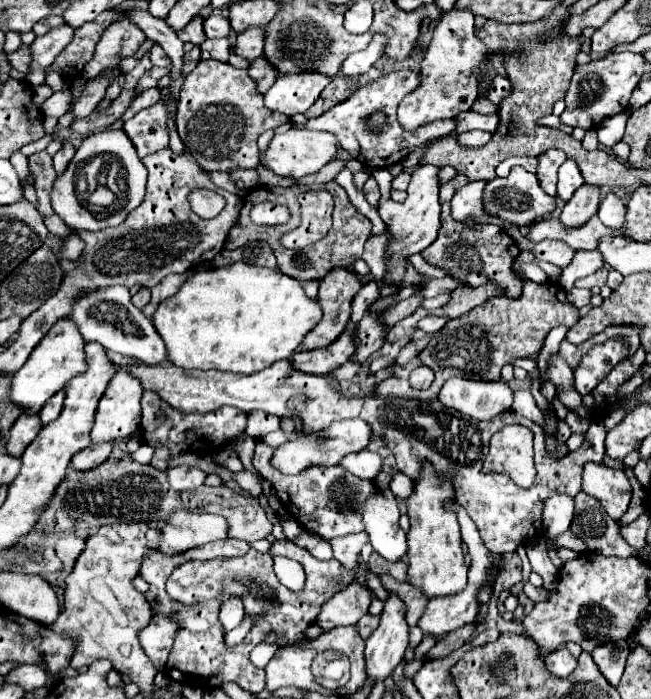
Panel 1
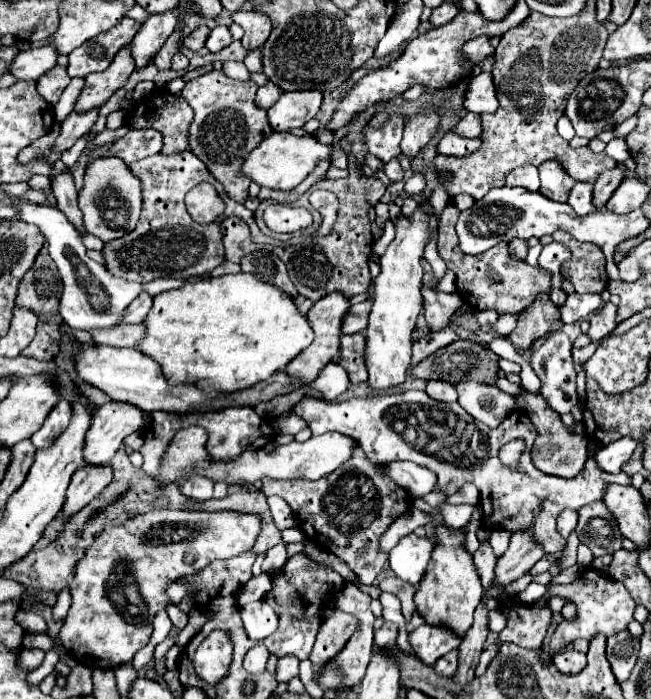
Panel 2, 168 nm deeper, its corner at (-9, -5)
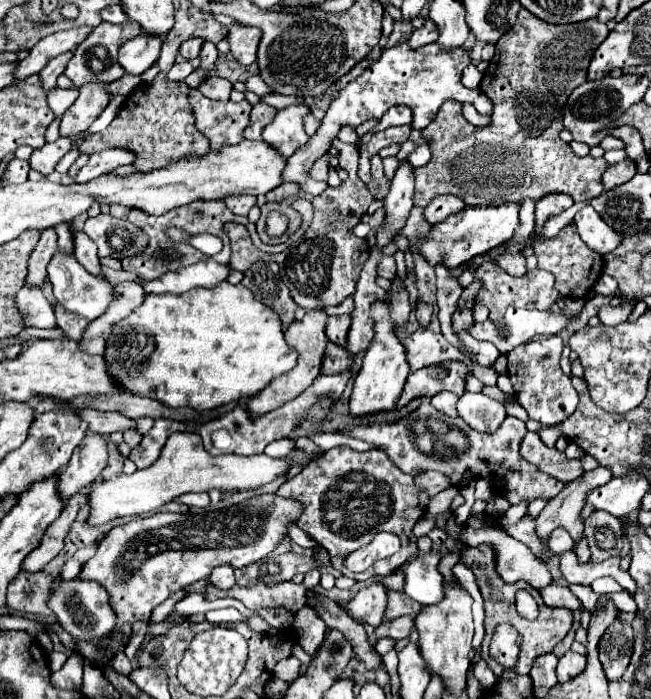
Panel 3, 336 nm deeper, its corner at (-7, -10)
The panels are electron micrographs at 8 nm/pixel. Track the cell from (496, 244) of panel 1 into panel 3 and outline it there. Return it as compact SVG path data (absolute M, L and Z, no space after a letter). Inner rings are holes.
M485 264L481 266L481 270L476 270L474 280L481 280L483 287L477 294L477 302L481 302L483 306L489 308L489 318L499 322L507 310L507 306L517 306L519 308L537 308L537 310L549 310L549 306L557 300L559 292L553 286L553 274L545 272L545 270L529 270L525 276L509 276L507 272L503 272L497 264Z

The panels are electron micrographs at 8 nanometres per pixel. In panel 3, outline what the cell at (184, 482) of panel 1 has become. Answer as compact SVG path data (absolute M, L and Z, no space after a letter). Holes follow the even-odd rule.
M183 494L181 498L177 498L179 502L193 506L193 508L205 508L209 506L209 494Z

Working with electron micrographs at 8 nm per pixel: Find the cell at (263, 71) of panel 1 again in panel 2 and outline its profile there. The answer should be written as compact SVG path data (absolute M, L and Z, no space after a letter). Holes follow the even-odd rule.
M267 81L267 85L263 85L263 87L259 87L259 89L257 89L255 105L257 105L257 107L261 107L261 109L269 109L271 105L275 105L275 101L281 97L281 93L283 93L283 91L281 91L275 83Z

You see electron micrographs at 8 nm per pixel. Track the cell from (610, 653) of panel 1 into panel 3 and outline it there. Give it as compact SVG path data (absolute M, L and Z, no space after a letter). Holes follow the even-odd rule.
M613 622L601 642L599 642L599 660L603 664L607 680L619 680L629 666L633 654L633 630L629 624Z

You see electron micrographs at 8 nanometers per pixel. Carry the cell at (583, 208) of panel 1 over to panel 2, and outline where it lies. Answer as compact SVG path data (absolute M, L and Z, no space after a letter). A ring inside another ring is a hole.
M621 167L603 171L603 175L599 175L599 179L595 181L595 189L593 189L593 203L597 209L601 209L605 205L605 201L619 187L619 181L623 181L623 177L625 177L625 173Z

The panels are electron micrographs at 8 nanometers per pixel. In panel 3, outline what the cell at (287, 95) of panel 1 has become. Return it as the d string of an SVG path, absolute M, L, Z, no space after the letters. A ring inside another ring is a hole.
M305 100L291 104L277 112L275 120L263 128L263 140L277 146L281 154L291 156L299 146L303 146L309 136L303 130L303 120L311 112Z

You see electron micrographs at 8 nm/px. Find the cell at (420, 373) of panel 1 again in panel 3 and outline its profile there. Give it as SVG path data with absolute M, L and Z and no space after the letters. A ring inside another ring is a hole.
M439 392L439 394L435 394L435 396L431 398L431 404L433 404L439 412L443 412L443 414L457 416L457 408L455 408L457 400L459 400L459 396L453 394L453 392Z

